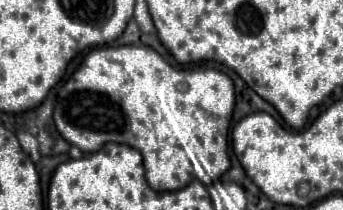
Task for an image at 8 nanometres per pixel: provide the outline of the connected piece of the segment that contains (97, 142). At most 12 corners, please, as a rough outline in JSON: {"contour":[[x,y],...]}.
{"contour":[[148,46],[94,48],[54,122],[140,150],[150,188],[230,170],[234,84]]}

